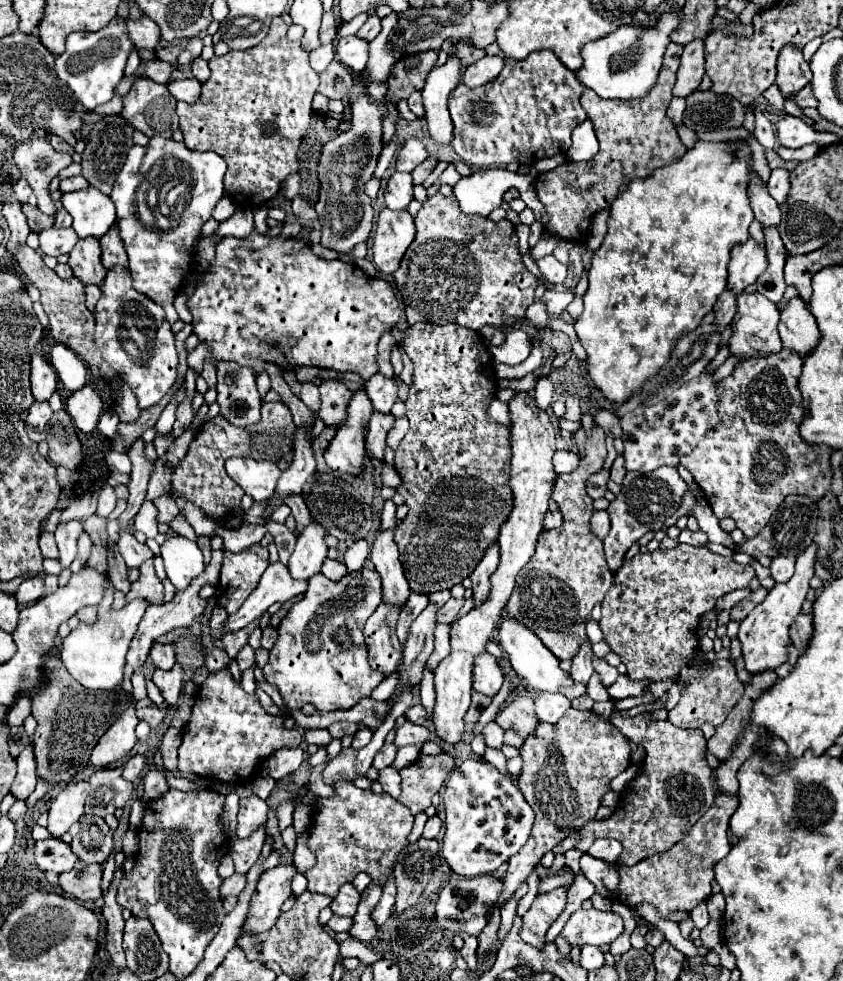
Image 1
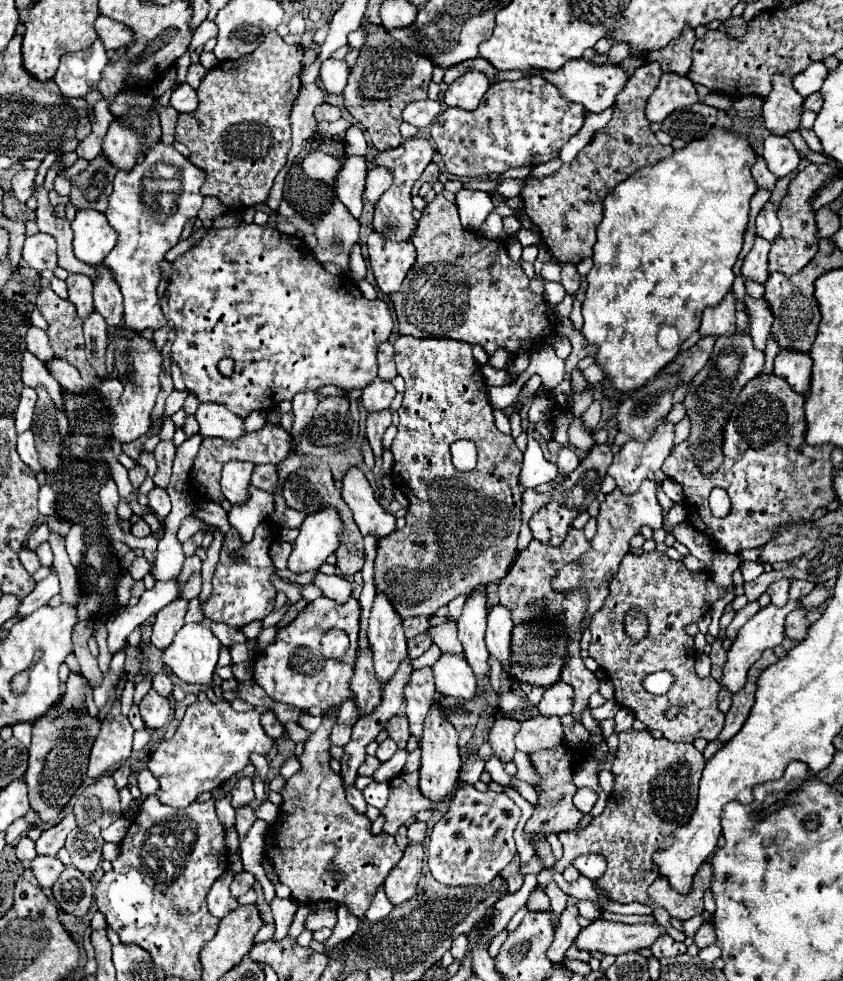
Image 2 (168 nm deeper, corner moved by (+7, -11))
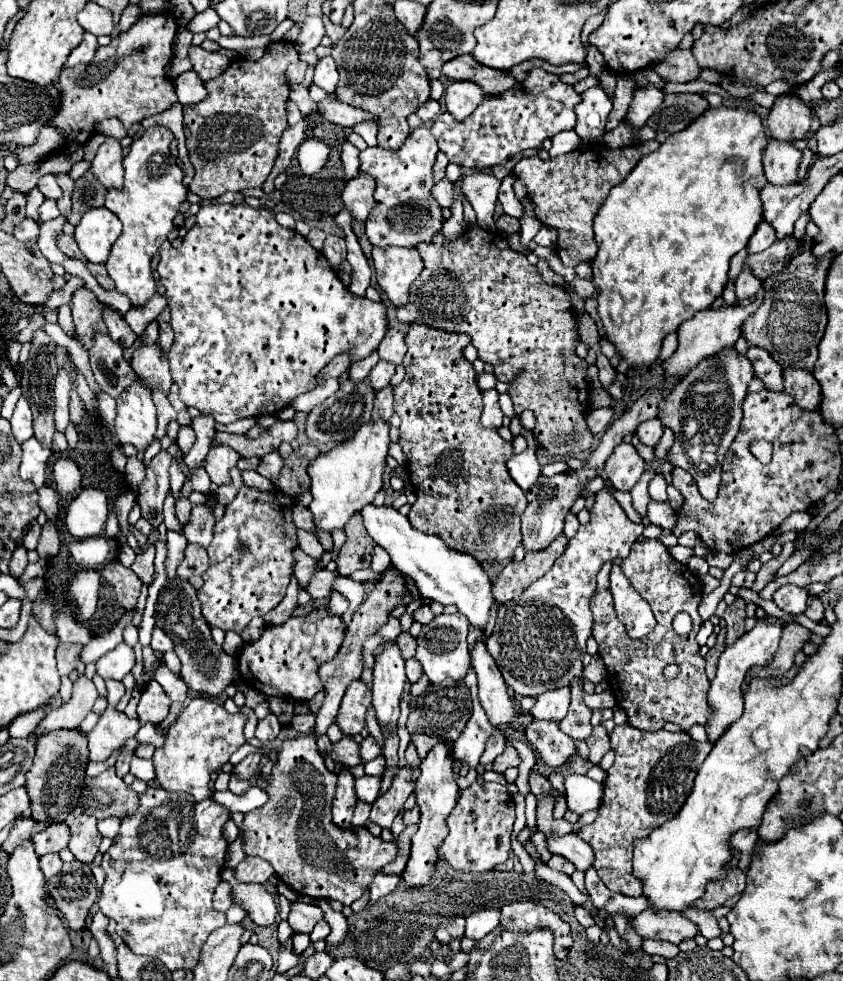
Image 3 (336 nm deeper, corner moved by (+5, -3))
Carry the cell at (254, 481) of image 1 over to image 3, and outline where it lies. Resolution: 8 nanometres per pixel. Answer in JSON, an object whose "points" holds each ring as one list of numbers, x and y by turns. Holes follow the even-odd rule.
{"points":[[211,446,209,454,205,458,205,470,211,476,213,484,225,486,225,484,231,484,229,470,235,468,239,460,241,460,241,456,233,448,227,448,227,446]]}

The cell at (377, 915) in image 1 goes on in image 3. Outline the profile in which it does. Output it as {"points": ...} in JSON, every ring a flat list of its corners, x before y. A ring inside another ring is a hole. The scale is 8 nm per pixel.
{"points":[[379,872,379,874,373,878,371,886,369,886,369,896,371,896,371,902,379,900,381,896,391,894,391,892,397,888,399,880,401,880,399,876,385,876,385,874,381,874,381,872]]}

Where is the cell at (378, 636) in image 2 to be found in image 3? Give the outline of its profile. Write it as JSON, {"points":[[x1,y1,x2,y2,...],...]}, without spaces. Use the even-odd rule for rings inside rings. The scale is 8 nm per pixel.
{"points":[[383,640,383,650,375,656,373,666,373,708,379,724,395,730,399,718,399,702,407,684,405,662,395,640]]}

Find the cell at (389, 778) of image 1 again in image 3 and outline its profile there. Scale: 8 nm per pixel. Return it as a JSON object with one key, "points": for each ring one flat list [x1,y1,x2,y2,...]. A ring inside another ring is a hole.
{"points":[[363,776,355,780,355,792,357,798,363,802,375,802,375,798,379,796,381,790,381,778,379,776]]}

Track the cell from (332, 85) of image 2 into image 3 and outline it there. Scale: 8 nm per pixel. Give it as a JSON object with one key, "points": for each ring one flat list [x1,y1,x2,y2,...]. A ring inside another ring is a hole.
{"points":[[325,56,319,60,317,68,315,68,315,76,313,76,313,84,321,86,325,92,333,94,337,84,339,84,339,72,337,72,337,64,331,56]]}

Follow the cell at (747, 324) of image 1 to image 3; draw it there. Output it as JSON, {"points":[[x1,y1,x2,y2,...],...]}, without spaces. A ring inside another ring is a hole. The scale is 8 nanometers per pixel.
{"points":[[731,346,727,352,719,352,719,356,701,360,659,404,661,422,675,430,675,444,669,450,669,458,673,466,687,470,695,478,701,496,707,500,715,500,717,496,723,456,739,432,741,404,753,376,751,360]]}

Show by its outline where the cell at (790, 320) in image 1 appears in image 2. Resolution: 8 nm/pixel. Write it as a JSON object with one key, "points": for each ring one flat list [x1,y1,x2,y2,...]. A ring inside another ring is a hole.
{"points":[[781,350,775,358,775,376,783,378,797,394,809,394,811,384,811,356,803,352]]}

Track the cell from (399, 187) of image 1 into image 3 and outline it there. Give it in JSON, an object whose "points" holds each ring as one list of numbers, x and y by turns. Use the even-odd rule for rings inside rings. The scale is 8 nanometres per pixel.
{"points":[[427,126,415,128,407,136,405,144,397,150,385,150,379,146,361,150,361,172,371,174,377,180,375,208,371,210,365,224,365,232,373,246,413,248,419,242,431,242,433,234,441,230,441,206,431,196,431,166,435,162,437,152,439,148,435,144,435,136,431,136,431,130]]}

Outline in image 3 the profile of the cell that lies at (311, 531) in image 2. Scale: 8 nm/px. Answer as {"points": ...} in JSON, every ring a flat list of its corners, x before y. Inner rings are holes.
{"points":[[371,420,363,424,351,440,339,444,331,452,321,454,311,462,309,476,313,502,309,504,309,510,313,514,313,524,319,530,327,534,331,534,333,530,343,530,355,512,373,502,377,490,383,486,381,476,385,470,389,442,389,424,383,420]]}

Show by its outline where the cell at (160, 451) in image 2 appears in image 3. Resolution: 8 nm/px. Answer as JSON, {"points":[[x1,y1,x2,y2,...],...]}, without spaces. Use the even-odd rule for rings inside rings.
{"points":[[161,450,147,466,147,478,135,490,135,496,141,506,141,514,153,526,163,522,163,500,169,494,169,466,173,456,167,450]]}

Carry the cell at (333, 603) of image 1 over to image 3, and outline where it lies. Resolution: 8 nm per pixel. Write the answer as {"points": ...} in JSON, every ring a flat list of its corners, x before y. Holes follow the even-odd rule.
{"points":[[325,606,315,608,307,616,289,618,279,626,267,626,257,642,249,642,239,656,241,678,249,688,255,688,265,696,289,696,299,702,309,702,323,690,317,668,335,658,343,640,343,618,329,614]]}

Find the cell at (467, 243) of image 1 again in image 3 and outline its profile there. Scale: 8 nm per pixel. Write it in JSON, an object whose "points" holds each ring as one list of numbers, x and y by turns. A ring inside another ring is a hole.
{"points":[[475,226,475,236,461,234,455,240,445,240,443,232,435,236,433,244,417,244,423,258,423,272,411,286,409,302,397,308,401,322,429,324,447,332,463,332,471,336,471,344,477,348,483,362,493,364,495,374,501,382,517,378,517,386,511,386,509,396,517,414,521,410,533,410,537,426,533,428,535,438,547,448,549,456,583,456,591,450,595,438,585,426,585,410,589,402,589,384,585,382,587,362,579,360,573,342,577,336,575,312,571,300,559,286,549,286,539,276,537,268,529,264,527,256,509,248,501,234,491,234]]}

